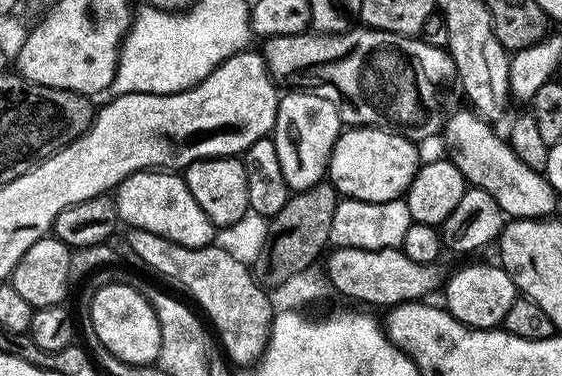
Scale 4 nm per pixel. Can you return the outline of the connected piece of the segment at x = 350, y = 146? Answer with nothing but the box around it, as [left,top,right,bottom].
[327,126,423,202]

